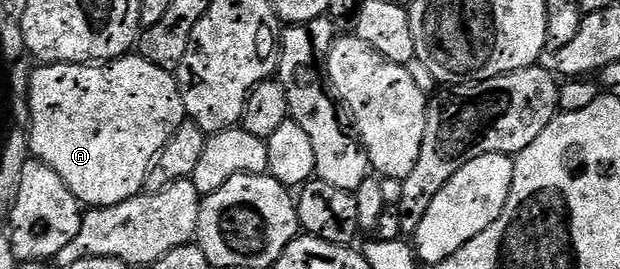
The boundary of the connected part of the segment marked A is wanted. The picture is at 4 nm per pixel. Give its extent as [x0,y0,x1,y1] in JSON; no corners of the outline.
[27,56,186,208]

